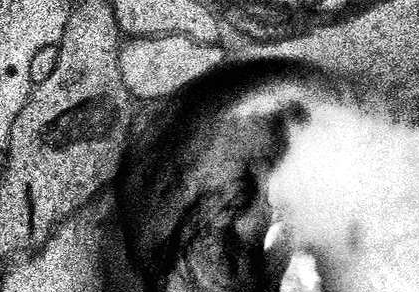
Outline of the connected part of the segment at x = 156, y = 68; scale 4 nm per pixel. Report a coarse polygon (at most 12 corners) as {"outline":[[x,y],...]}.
{"outline":[[137,35],[119,44],[128,95],[161,99],[223,61],[218,42]]}

